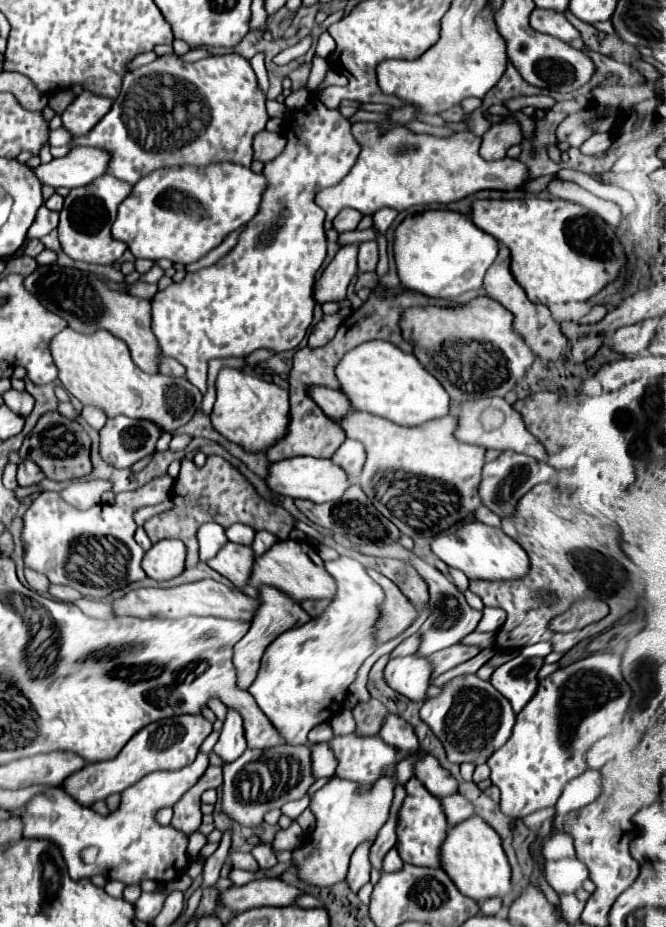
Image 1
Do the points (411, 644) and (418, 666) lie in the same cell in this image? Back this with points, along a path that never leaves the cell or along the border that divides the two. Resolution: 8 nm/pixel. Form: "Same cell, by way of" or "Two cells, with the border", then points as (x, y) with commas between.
Two cells, with the border (390, 658), (395, 659), (400, 657), (407, 657), (408, 655), (417, 654)

